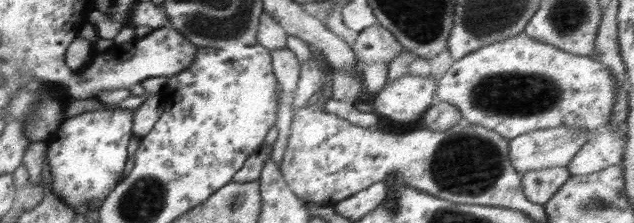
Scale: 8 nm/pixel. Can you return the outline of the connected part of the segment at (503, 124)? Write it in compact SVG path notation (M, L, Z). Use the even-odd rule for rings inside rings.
M524 32L458 59L442 75L437 88L438 99L458 108L464 123L481 125L510 140L529 131L561 125L590 131L591 135L611 120L616 94L617 86L614 85L612 72L602 63L590 59L590 56L566 53L554 45L536 41Z

